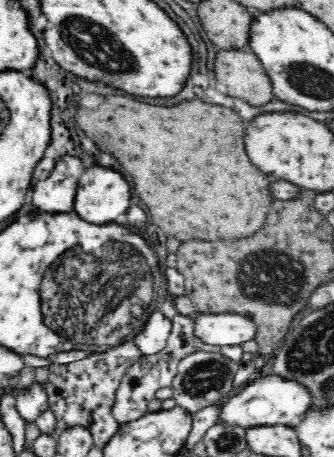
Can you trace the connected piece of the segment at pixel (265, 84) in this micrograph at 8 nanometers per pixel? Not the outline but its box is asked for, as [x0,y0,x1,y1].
[213,47,272,105]

